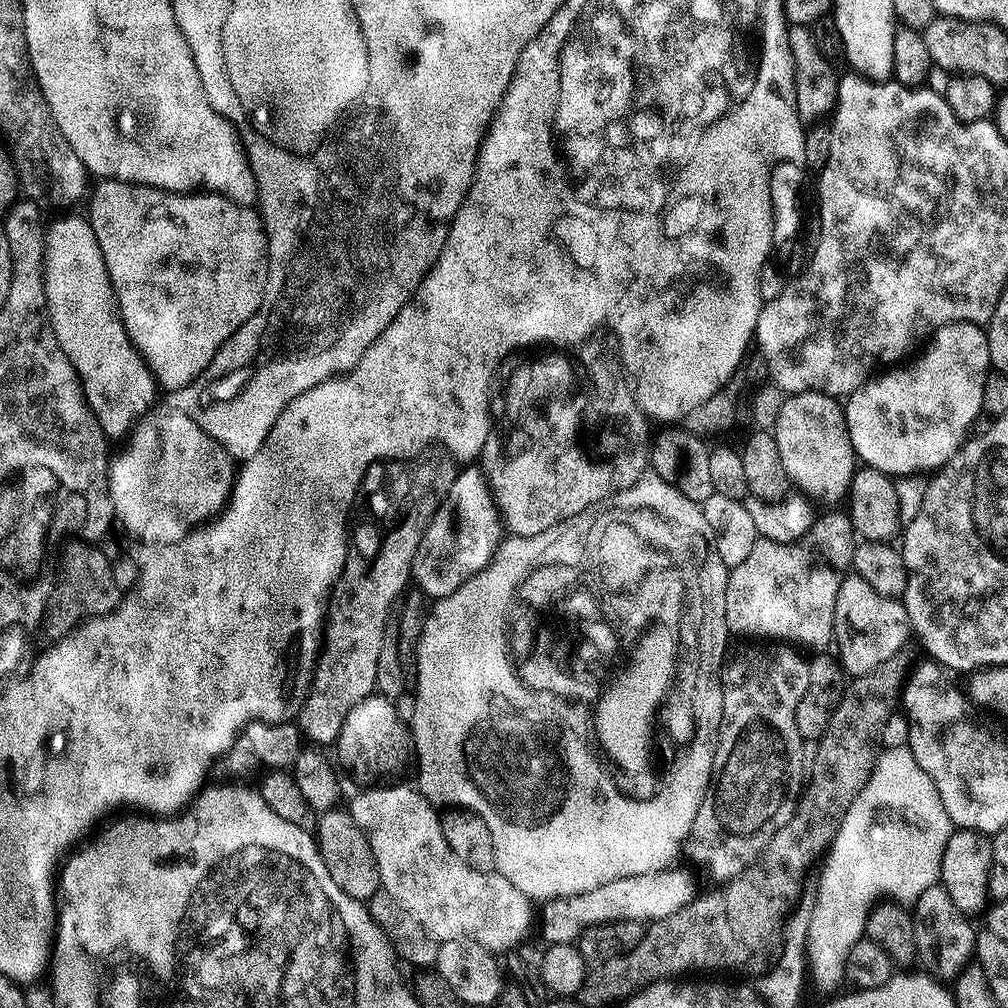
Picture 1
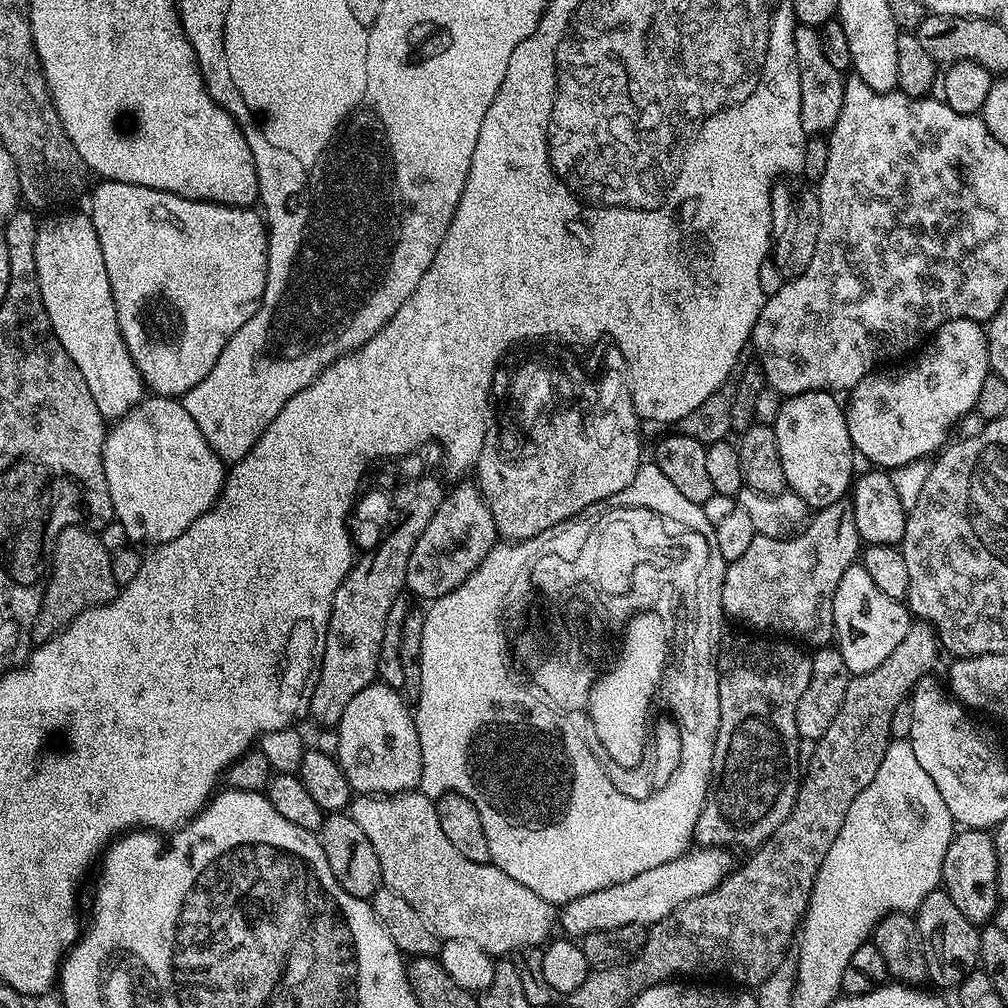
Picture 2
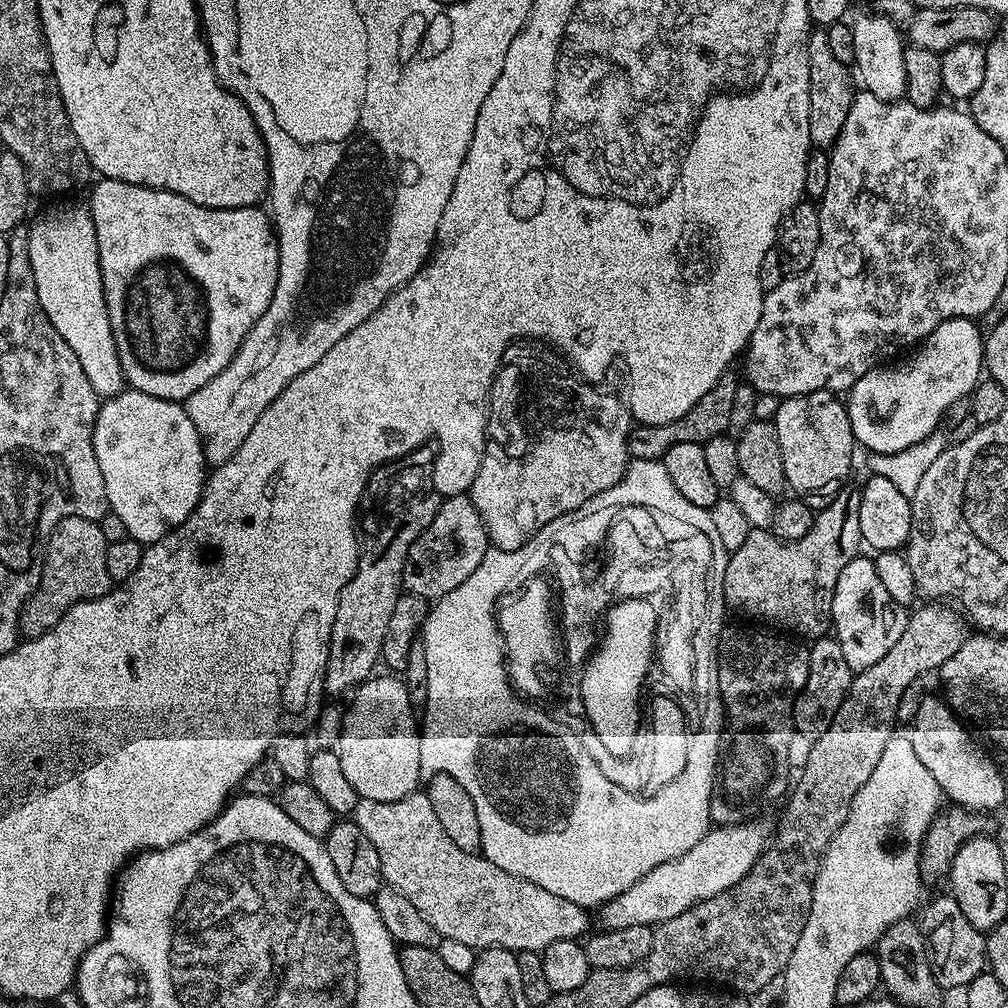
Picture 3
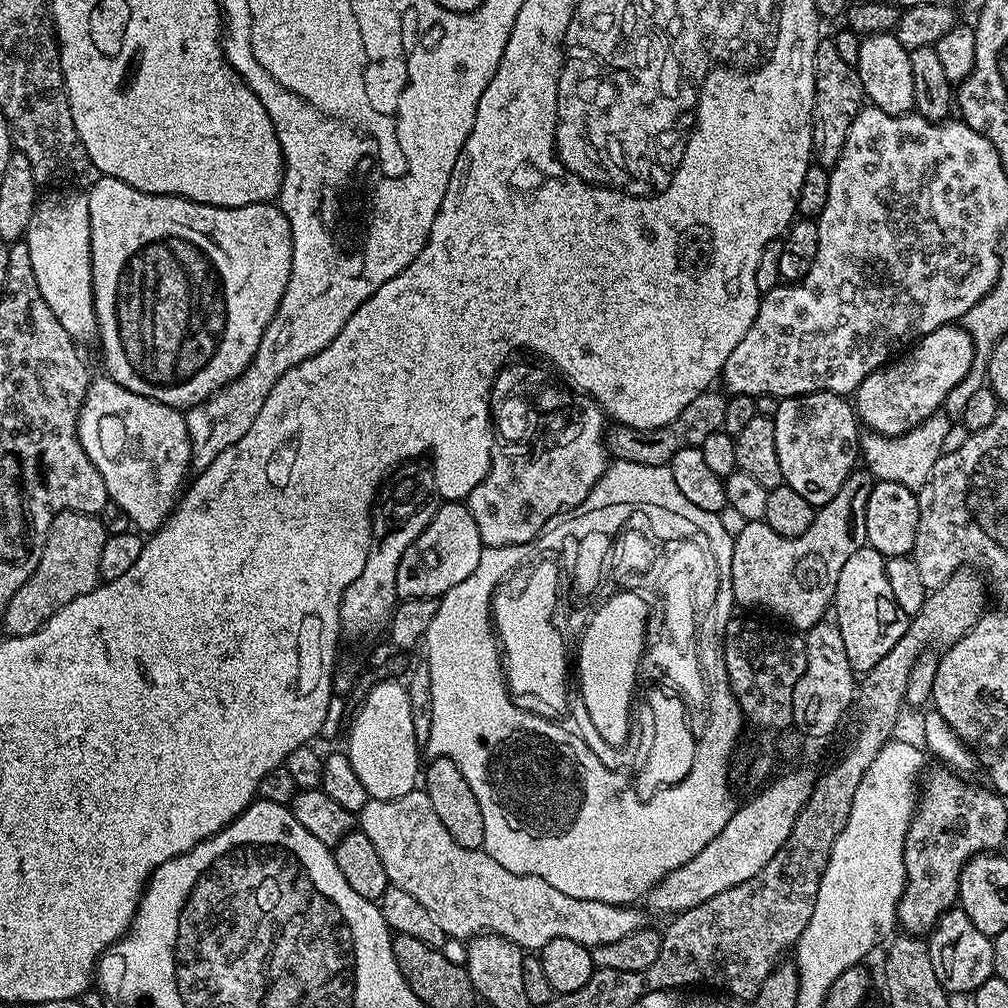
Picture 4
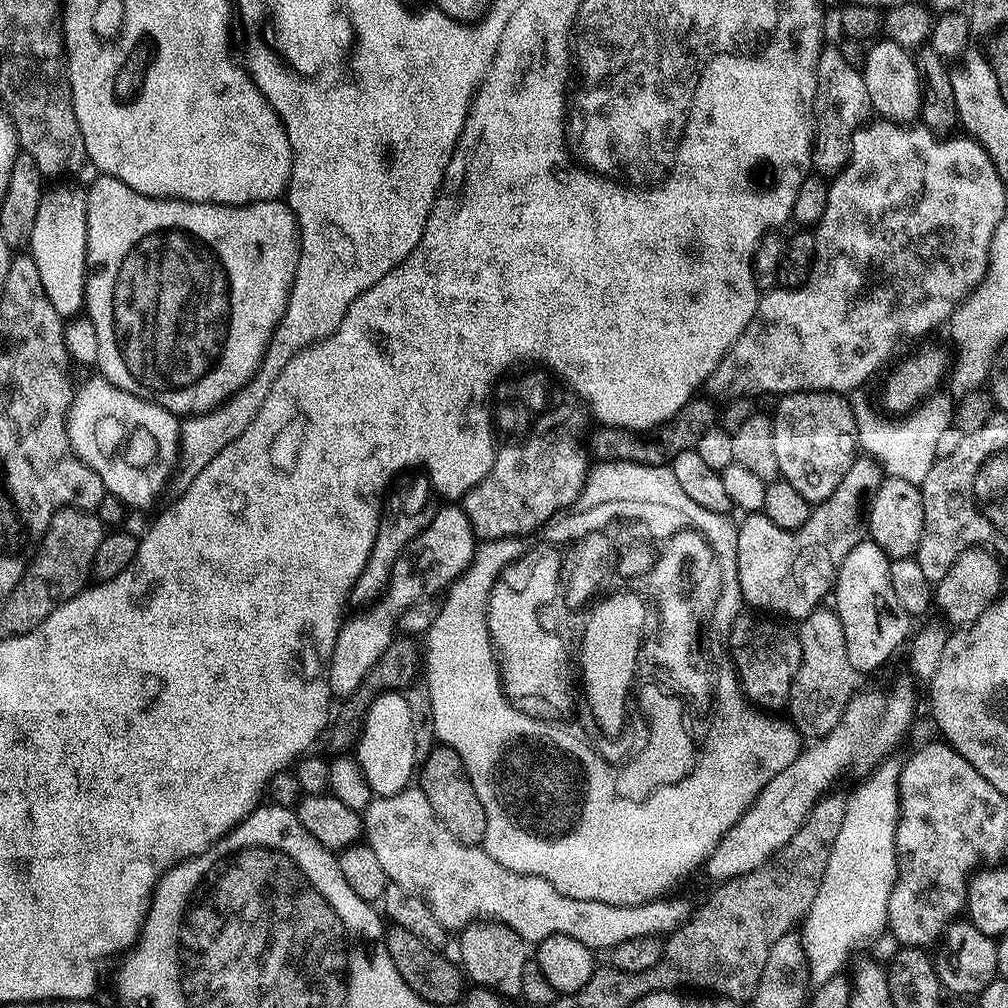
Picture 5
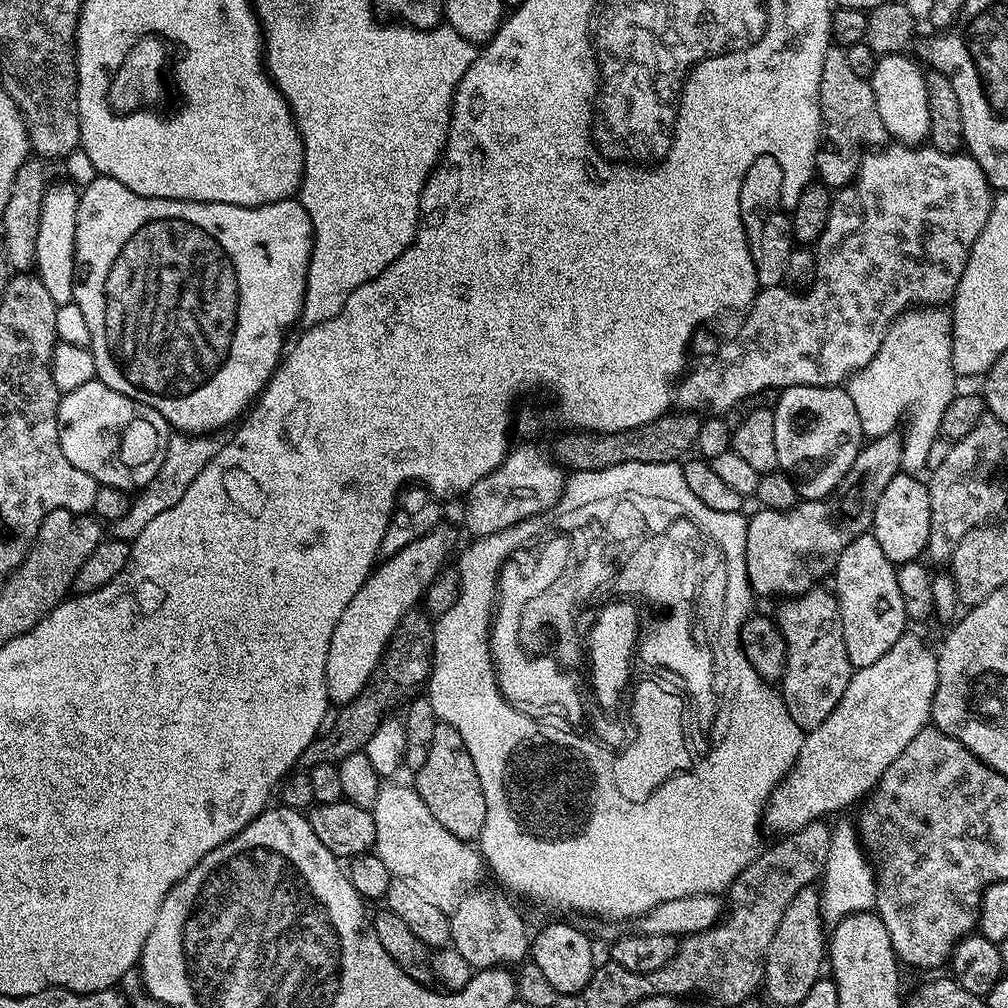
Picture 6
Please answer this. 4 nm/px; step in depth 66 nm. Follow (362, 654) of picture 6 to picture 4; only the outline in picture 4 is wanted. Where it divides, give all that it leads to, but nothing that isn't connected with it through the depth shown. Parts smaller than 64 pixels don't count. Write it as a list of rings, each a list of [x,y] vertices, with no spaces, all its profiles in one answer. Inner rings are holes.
[[[441,503],[430,526],[426,526],[426,530],[422,530],[422,534],[410,542],[406,554],[402,554],[402,562],[398,562],[397,597],[400,600],[413,600],[443,596],[474,572],[485,547],[467,503]]]

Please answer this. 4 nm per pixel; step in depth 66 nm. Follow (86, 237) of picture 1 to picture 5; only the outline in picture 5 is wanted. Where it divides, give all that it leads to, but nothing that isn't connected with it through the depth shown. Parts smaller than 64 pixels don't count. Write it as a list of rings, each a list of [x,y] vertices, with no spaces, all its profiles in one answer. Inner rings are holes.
[[[60,184],[45,191],[44,197],[38,202],[38,214],[34,217],[30,241],[30,255],[34,266],[38,266],[46,298],[50,298],[61,318],[69,318],[84,308],[88,198],[83,187],[73,184]]]

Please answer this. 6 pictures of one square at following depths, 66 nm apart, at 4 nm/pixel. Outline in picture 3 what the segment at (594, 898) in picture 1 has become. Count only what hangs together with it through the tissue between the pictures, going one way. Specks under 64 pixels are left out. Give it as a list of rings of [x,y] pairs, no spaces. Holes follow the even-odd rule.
[[[755,819],[742,824],[716,826],[705,832],[704,837],[689,852],[674,858],[670,862],[662,862],[662,866],[654,866],[654,870],[650,870],[650,874],[646,874],[638,882],[634,882],[634,886],[630,886],[630,890],[626,890],[622,894],[610,898],[606,903],[599,905],[600,920],[604,923],[601,925],[605,929],[609,929],[638,926],[639,924],[649,926],[665,924],[670,918],[678,918],[678,914],[690,910],[690,906],[694,906],[706,898],[714,898],[718,894],[722,894],[722,890],[737,884],[750,871],[754,862],[768,847],[770,828],[760,823],[764,822]]]

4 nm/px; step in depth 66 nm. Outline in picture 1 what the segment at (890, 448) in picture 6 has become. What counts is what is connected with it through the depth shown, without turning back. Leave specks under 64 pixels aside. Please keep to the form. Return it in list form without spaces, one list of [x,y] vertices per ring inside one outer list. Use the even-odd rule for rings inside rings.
[[[828,510],[824,517],[817,519],[811,530],[800,540],[795,540],[793,544],[783,544],[782,542],[774,542],[773,540],[765,540],[760,538],[756,545],[750,550],[750,554],[745,559],[729,571],[728,585],[726,586],[726,610],[724,611],[724,628],[729,633],[745,632],[748,638],[771,638],[776,642],[787,642],[793,646],[801,646],[805,644],[808,648],[816,648],[812,650],[824,650],[827,644],[831,645],[834,640],[834,610],[838,602],[838,590],[842,586],[846,573],[852,566],[852,549],[854,547],[854,529],[852,526],[852,517],[847,511]]]

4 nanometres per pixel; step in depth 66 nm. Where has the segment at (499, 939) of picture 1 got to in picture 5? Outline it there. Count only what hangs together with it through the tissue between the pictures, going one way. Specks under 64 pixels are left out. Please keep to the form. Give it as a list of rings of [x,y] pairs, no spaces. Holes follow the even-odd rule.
[[[409,786],[393,796],[376,796],[362,815],[366,842],[374,850],[374,854],[378,854],[378,859],[382,861],[382,870],[386,870],[389,881],[402,886],[415,896],[421,896],[430,906],[434,918],[438,918],[438,922],[442,922],[442,926],[449,930],[463,930],[478,919],[488,919],[510,926],[510,930],[517,932],[532,946],[554,934],[566,934],[566,938],[578,938],[578,942],[582,942],[582,946],[587,948],[607,950],[618,946],[618,942],[630,942],[630,938],[667,937],[675,928],[683,928],[694,913],[694,904],[676,896],[677,894],[630,906],[570,898],[559,892],[550,882],[546,882],[546,878],[524,876],[490,858],[483,847],[458,842],[458,838],[454,838],[454,834],[450,834],[450,830],[442,826],[438,814],[434,814],[434,806],[430,806],[426,794],[418,786]]]

